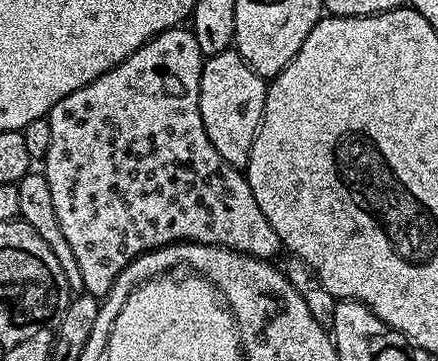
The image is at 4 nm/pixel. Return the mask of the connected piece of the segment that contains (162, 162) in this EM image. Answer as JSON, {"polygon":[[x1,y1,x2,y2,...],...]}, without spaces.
{"polygon":[[184,26,171,28,162,34,158,34,153,40,147,40,141,48,134,50,134,54,130,54,130,58,126,58,121,64,114,66,106,74,94,78,94,82,90,82,86,86,74,90,74,94,66,94,66,98,62,98,62,102,58,102,48,112,46,119,50,126,50,150,46,150,46,154,44,155,42,171,46,182,50,182,50,194,54,198,54,214,58,214,58,226,62,226,62,234,66,234,66,242,74,254,74,262,78,262,78,270,82,273,84,291,89,292,94,297,103,298,107,296,108,292,114,286,118,274,122,274,122,270,126,270,126,266,130,266,130,262,134,262,134,258,138,258,142,254,152,252,156,248,161,248,167,244,178,244,181,242,187,242,189,244,216,244,219,248,232,248,235,252,241,252,247,256,253,256,259,260,266,261,271,261,273,258,276,258,272,256,276,256,279,252,282,252,282,245,278,234,274,234,274,226,270,226,270,222,266,222,266,214,262,214,262,210,254,198,254,190,250,190,247,175,241,169,230,166,230,162,226,162,226,158,222,158,222,154,218,154,218,150,214,150,214,145,210,143,210,138,206,138,206,126,202,126,202,114,200,113,200,79,202,78,205,59,204,53,201,52,198,46,198,38,194,38,191,30]]}

